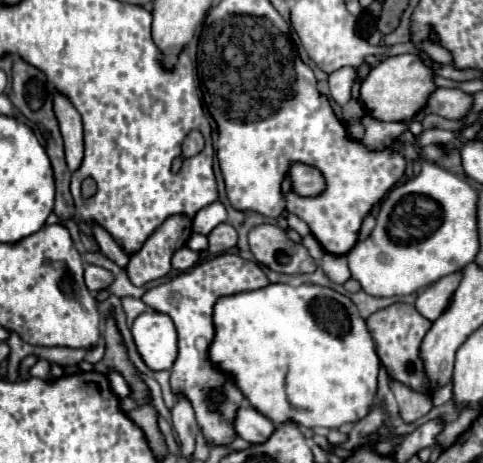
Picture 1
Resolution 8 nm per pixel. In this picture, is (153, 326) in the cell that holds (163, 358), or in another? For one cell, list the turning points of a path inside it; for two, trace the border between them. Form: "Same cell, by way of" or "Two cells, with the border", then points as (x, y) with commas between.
Same cell, by way of (165, 338)

